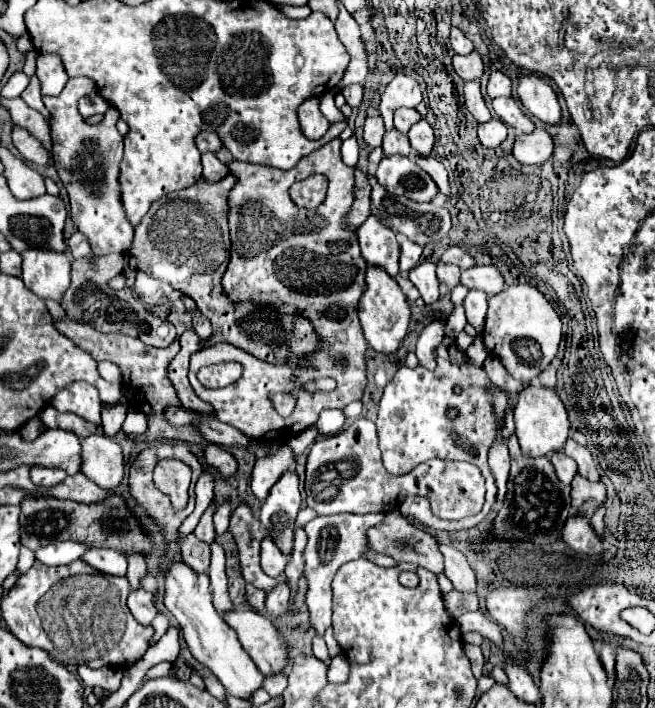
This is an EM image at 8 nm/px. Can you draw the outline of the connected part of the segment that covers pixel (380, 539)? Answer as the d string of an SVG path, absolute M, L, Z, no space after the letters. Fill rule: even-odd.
M399 510L387 512L385 518L383 518L383 522L379 526L369 528L367 536L369 536L369 546L373 550L383 552L383 554L389 554L397 562L413 562L417 566L423 566L423 568L435 572L435 574L443 572L443 556L437 550L437 540L433 536L429 536L427 532L411 526L411 522L405 516L401 516ZM399 544L403 544L403 548L399 548Z

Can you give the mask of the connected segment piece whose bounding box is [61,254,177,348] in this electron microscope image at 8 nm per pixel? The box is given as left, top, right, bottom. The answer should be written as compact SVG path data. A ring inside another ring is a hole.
M121 254L95 256L93 264L89 264L87 260L75 260L73 268L71 268L71 284L63 296L61 306L63 306L69 320L75 320L81 324L91 324L99 332L121 332L121 330L135 326L141 342L155 346L155 348L167 348L177 338L173 324L153 316L143 306L143 302L133 296L133 290L129 290L129 288L127 290L111 290L107 286L107 280L111 280L113 276L117 276L117 272L123 270L123 260L125 258ZM95 306L99 308L99 314L101 314L97 318L91 316L95 312Z

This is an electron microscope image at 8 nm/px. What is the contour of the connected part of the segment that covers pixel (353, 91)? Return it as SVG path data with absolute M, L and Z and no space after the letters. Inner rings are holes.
M347 84L341 88L341 94L345 97L346 103L351 108L357 108L363 102L363 94L365 94L365 86L363 84Z

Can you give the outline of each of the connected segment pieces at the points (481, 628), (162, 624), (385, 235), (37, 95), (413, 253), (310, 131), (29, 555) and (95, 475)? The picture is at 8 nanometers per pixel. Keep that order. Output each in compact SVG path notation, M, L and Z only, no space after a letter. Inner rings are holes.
M481 610L463 614L461 618L457 618L457 624L459 624L459 628L461 628L463 634L475 630L475 632L479 632L483 638L489 638L489 640L493 640L493 642L499 644L499 646L501 646L501 642L503 642L503 638L501 638L501 628L499 628L497 624L493 624L491 618L487 618Z
M159 612L159 614L157 614L157 618L153 620L153 624L151 624L151 626L153 626L153 630L155 630L155 636L151 638L151 644L149 644L149 646L153 646L153 644L155 644L155 642L157 642L157 640L159 640L159 638L165 634L165 632L167 632L167 628L169 628L167 616Z
M369 216L357 230L361 256L369 266L383 268L391 278L399 274L399 244L395 232L385 228L375 216Z
M37 76L31 78L31 84L29 84L27 90L23 92L23 100L25 100L31 108L39 110L45 118L49 118L49 112L47 112L43 100L41 100L41 84L39 84L39 78L37 78Z
M403 240L401 242L401 272L409 272L411 268L415 268L419 264L423 246L411 242L411 240Z
M307 98L299 106L299 122L301 122L303 134L309 140L319 140L327 132L329 120L319 110L319 98Z
M21 548L21 552L19 552L19 564L17 564L19 572L21 572L21 574L25 574L25 572L33 566L33 562L35 562L33 552L31 552L29 548Z
M103 434L89 436L81 444L83 444L81 472L105 490L117 488L125 474L125 458L121 446Z

